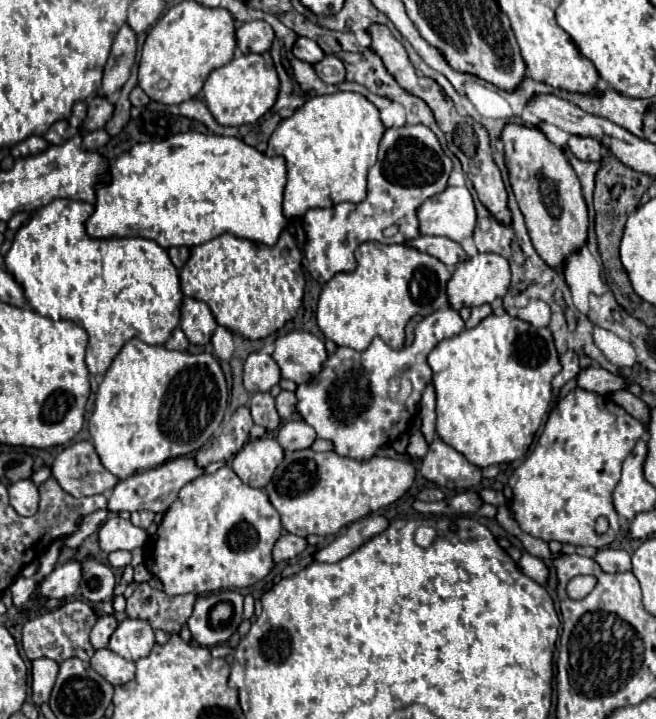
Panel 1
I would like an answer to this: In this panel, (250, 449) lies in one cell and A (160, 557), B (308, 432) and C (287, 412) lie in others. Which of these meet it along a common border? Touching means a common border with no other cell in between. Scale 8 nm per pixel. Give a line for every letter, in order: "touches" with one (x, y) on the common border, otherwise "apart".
A: touches (241, 479)
B: touches (279, 443)
C: apart

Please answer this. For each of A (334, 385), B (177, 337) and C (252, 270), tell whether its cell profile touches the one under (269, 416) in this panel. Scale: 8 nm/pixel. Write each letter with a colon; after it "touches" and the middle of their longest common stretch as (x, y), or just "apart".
A: apart
B: apart
C: apart

